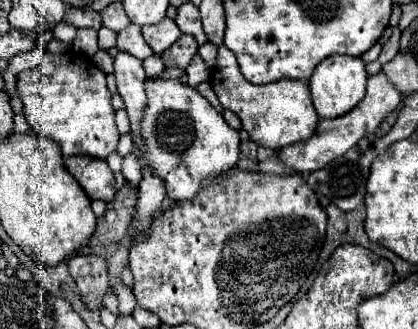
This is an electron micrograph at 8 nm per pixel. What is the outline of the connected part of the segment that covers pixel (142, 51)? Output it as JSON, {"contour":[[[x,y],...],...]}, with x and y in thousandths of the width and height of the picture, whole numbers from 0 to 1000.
{"contour":[[[309,73],[299,91],[285,97],[285,109],[280,109],[280,146],[309,152],[333,182],[366,170],[366,152],[356,146],[356,134],[337,109],[337,85],[323,79],[323,73]]]}

